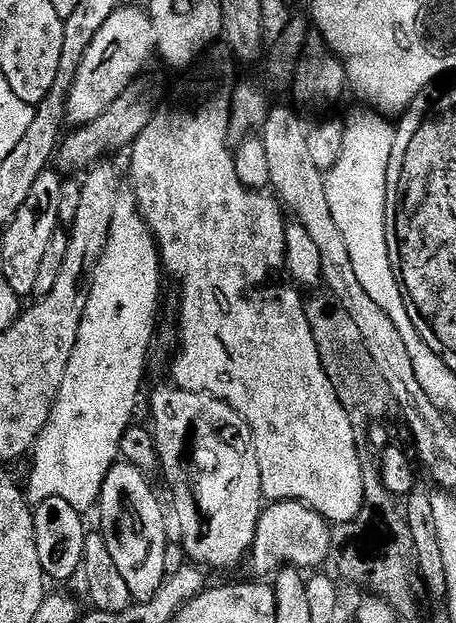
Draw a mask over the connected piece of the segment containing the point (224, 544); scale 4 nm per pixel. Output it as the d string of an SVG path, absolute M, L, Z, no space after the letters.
M174 385L163 387L160 391L155 391L151 395L151 415L155 418L155 427L153 426L153 434L155 436L155 448L159 451L159 461L161 464L161 475L167 478L167 483L171 487L175 487L175 505L181 511L195 510L200 515L200 523L205 525L204 535L197 536L191 531L183 539L183 547L187 550L187 555L192 564L198 565L204 569L212 567L215 571L227 571L230 567L235 567L239 562L248 558L251 546L255 540L257 533L257 525L259 517L263 514L265 500L263 490L261 489L261 469L257 465L257 453L253 445L253 437L251 436L251 427L235 412L235 410L223 403L220 399L215 399L211 395L198 395L192 391L180 391Z

